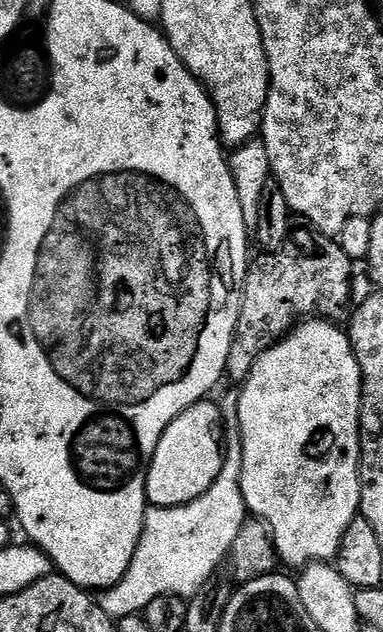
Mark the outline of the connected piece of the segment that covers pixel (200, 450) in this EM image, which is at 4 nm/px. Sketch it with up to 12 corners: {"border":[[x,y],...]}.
{"border":[[196,403],[167,425],[149,507],[213,490],[227,455],[221,411]]}

